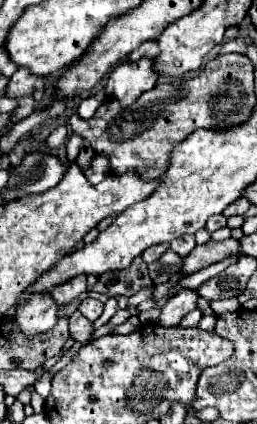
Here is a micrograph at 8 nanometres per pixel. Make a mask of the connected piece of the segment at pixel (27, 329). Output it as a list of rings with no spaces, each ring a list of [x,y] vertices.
[[[36,292],[16,308],[16,318],[24,334],[42,334],[58,320],[58,304],[50,292]]]

